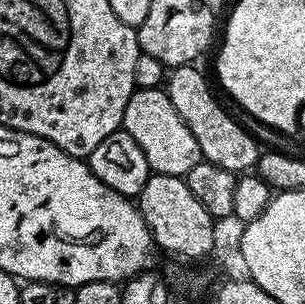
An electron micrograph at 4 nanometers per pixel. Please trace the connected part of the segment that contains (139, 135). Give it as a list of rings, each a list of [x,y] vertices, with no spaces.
[[[162,87],[135,89],[129,98],[129,106],[125,106],[122,131],[127,132],[137,146],[141,146],[141,154],[145,154],[145,162],[149,162],[152,173],[186,177],[187,172],[193,170],[201,159],[193,130],[185,126],[185,118],[177,114],[177,109]]]

